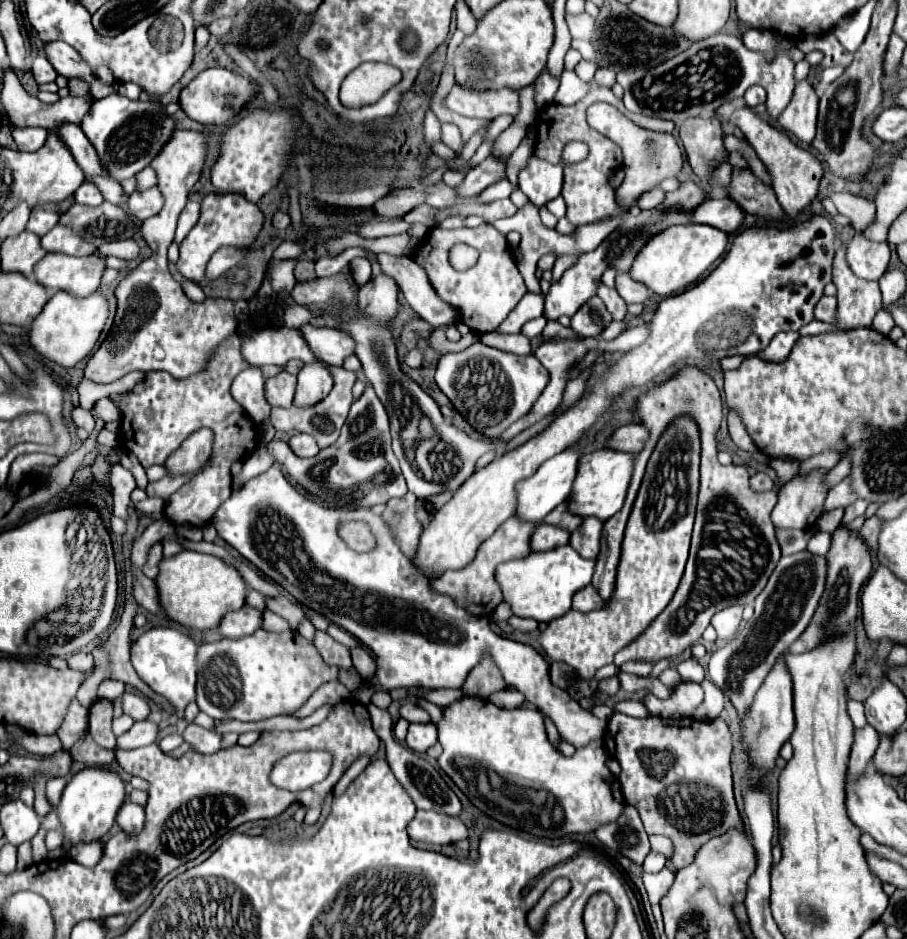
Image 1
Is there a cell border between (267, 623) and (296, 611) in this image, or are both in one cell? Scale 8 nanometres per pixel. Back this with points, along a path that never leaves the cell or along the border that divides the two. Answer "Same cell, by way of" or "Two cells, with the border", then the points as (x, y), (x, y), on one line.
Two cells, with the border (266, 609), (287, 620), (291, 629)

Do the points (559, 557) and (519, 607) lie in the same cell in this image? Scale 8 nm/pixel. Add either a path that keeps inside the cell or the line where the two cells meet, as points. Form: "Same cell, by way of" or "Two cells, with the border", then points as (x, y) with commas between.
Same cell, by way of (543, 565), (517, 601)

